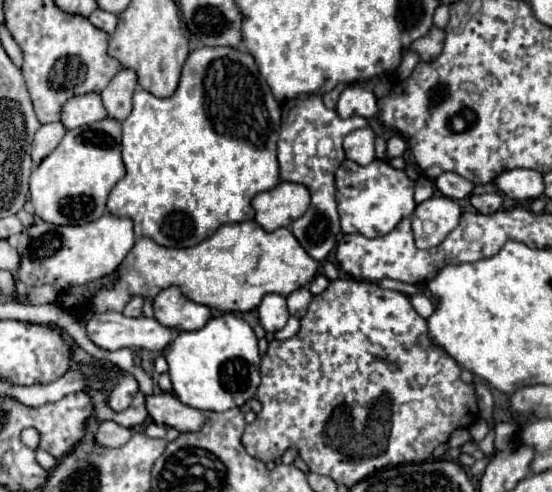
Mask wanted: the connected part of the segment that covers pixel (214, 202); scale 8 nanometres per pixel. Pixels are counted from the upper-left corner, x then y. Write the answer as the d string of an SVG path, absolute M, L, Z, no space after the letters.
M202 47L190 53L190 57L184 63L180 85L176 93L168 99L160 99L150 95L144 89L136 89L134 93L134 109L122 123L122 159L126 165L126 175L114 185L108 197L108 213L114 217L128 217L134 221L134 233L136 237L152 237L158 245L164 247L192 247L216 233L224 223L240 223L240 221L250 221L254 219L254 209L250 205L252 197L256 193L274 189L280 181L278 175L278 159L276 159L276 149L278 149L278 137L280 137L280 105L274 99L270 87L258 73L258 67L254 63L254 57L250 53L244 53L242 49L236 47Z

